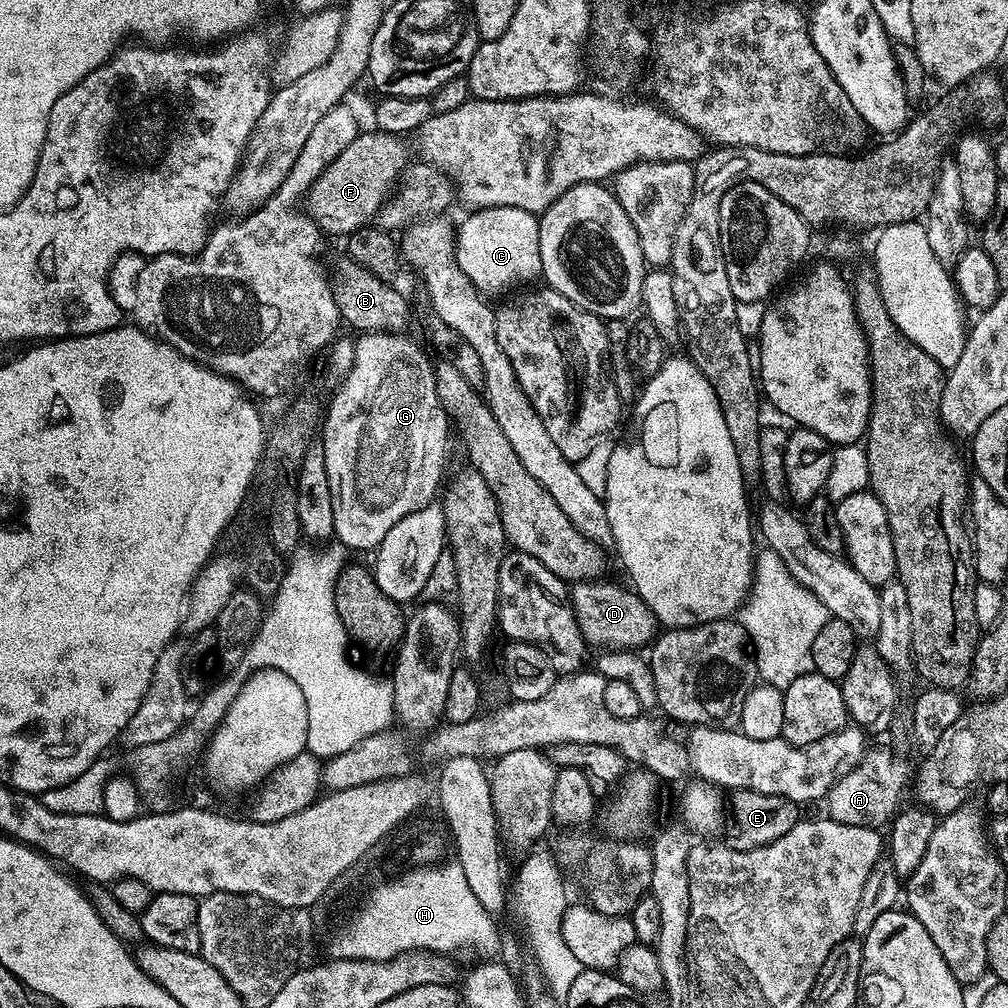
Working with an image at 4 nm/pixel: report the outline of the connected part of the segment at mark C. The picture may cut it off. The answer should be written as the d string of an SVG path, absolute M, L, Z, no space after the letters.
M517 207L477 209L457 229L456 260L486 296L537 279L541 272L540 224L537 215Z

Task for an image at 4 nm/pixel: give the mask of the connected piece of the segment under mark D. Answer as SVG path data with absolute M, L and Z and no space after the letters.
M600 582L573 583L570 603L585 645L601 644L604 650L630 652L651 645L658 635L656 616L631 587L603 588Z

